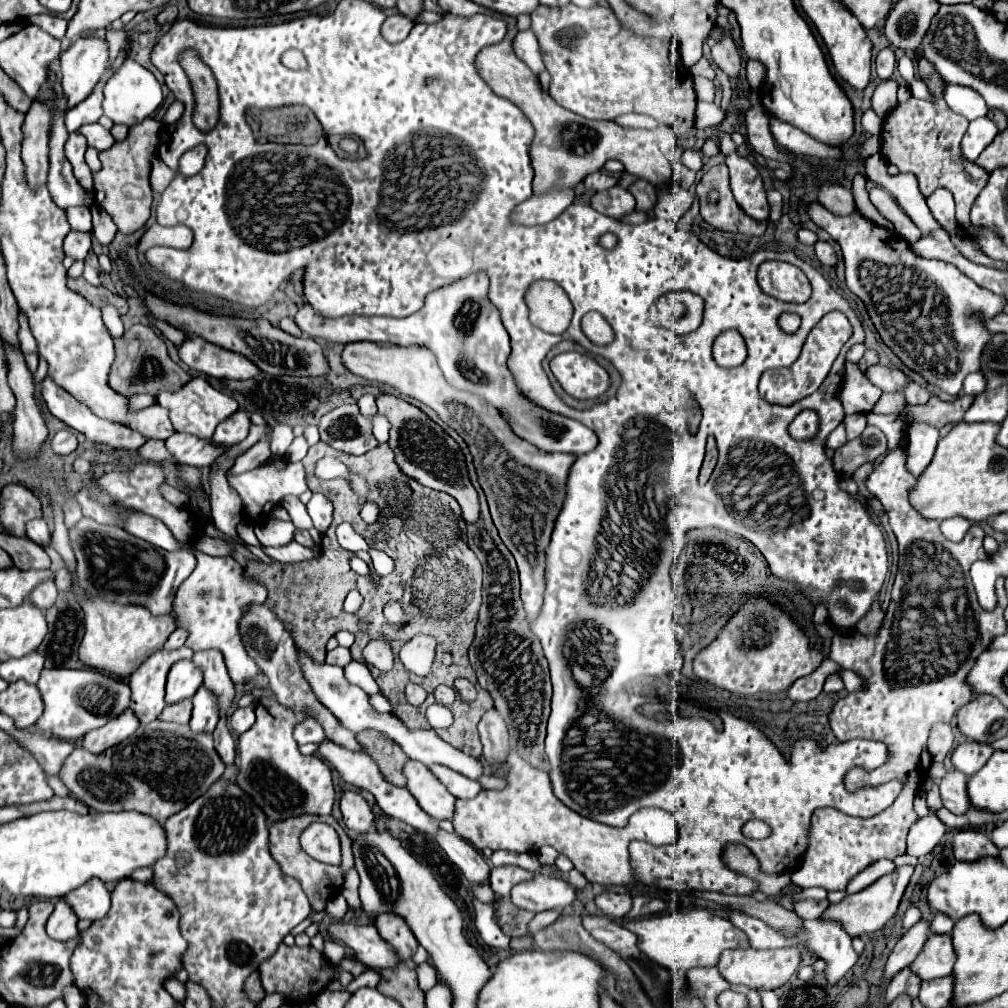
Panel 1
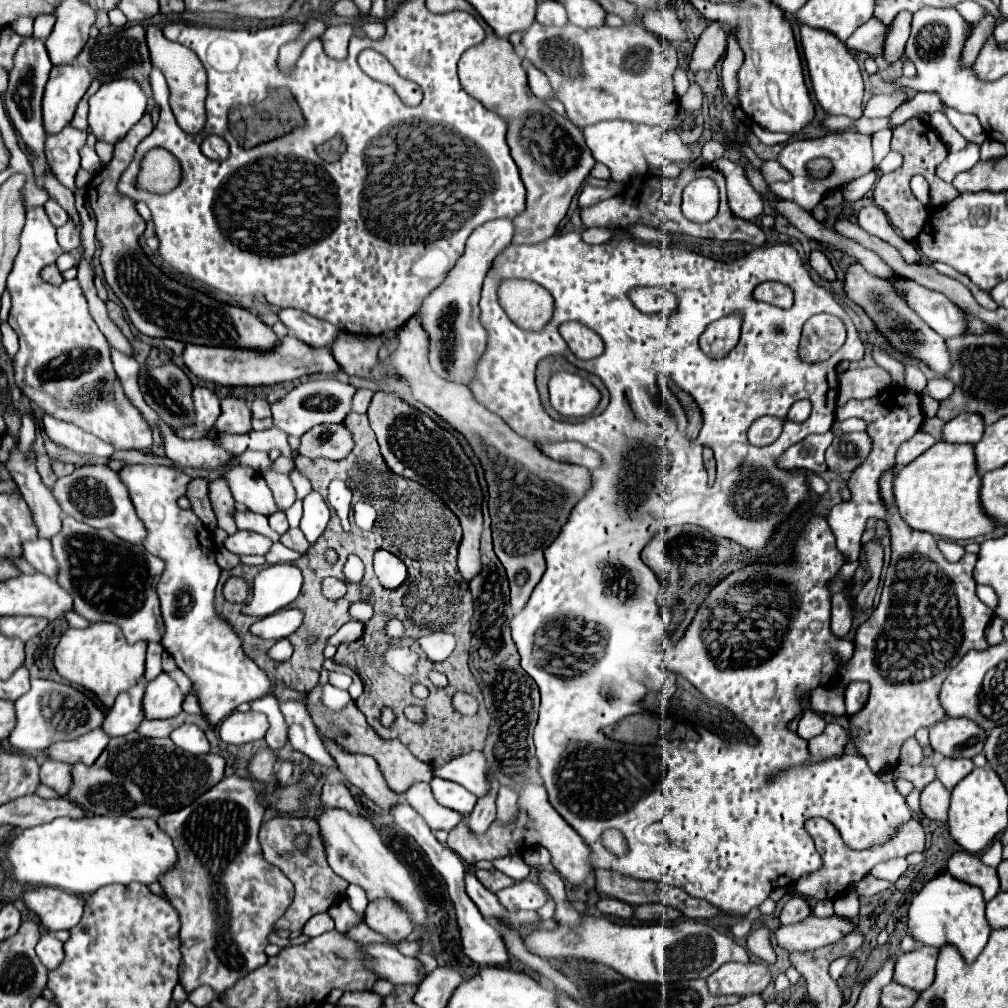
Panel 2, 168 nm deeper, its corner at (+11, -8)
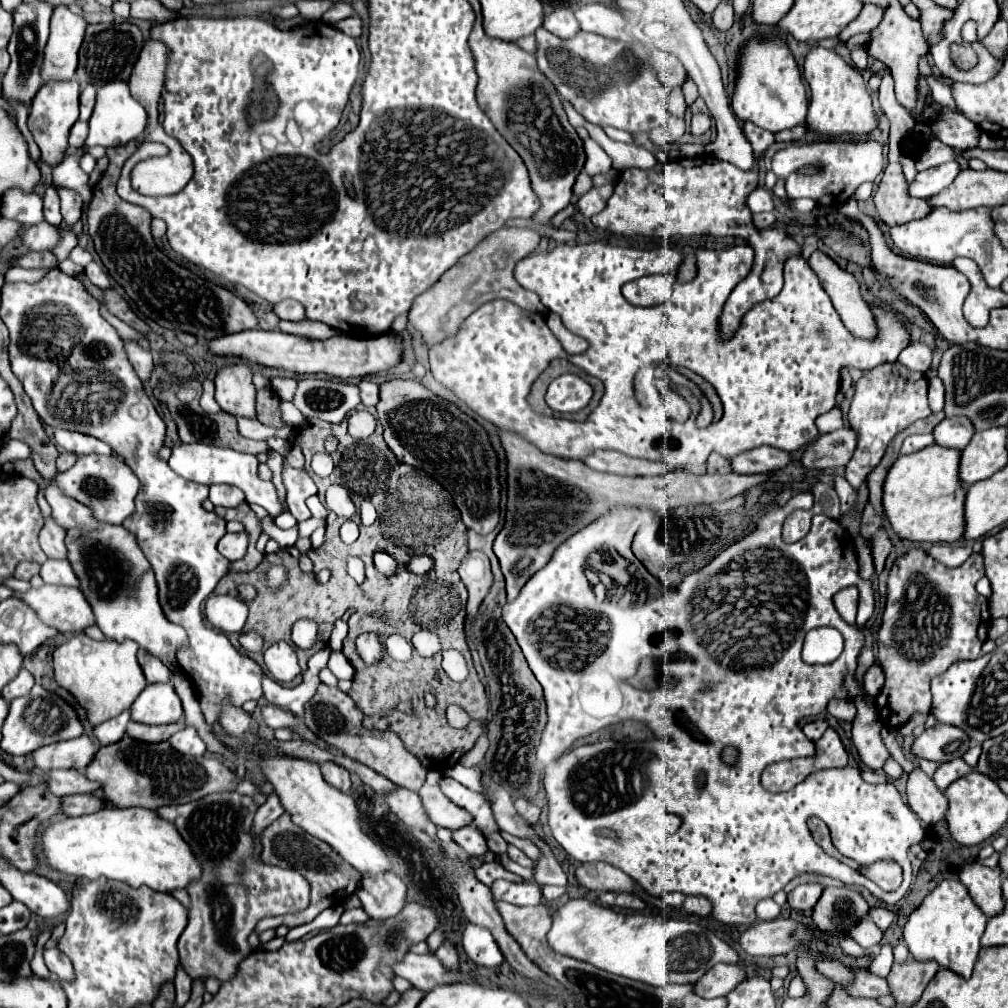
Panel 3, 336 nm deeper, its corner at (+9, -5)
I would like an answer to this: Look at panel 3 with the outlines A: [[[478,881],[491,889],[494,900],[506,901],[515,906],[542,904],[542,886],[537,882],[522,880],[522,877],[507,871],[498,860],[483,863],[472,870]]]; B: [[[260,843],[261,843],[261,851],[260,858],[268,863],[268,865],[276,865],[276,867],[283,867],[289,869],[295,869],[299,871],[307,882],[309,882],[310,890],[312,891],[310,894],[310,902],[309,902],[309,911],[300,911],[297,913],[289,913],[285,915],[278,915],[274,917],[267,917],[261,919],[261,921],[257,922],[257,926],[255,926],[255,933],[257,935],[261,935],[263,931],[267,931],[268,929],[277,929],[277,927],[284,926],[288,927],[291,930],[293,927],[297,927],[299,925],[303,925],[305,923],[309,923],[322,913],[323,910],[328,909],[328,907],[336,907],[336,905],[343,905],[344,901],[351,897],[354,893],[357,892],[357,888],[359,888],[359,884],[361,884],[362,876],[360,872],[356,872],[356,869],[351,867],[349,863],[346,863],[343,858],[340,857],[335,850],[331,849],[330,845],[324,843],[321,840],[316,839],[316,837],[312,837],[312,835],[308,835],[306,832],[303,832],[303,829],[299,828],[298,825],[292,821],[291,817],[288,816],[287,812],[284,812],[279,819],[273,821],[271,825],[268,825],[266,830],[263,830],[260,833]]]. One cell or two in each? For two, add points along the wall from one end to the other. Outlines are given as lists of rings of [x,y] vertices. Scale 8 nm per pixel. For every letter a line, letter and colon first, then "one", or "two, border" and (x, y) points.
A: two, border (521, 881), (499, 878), (490, 888)
B: one

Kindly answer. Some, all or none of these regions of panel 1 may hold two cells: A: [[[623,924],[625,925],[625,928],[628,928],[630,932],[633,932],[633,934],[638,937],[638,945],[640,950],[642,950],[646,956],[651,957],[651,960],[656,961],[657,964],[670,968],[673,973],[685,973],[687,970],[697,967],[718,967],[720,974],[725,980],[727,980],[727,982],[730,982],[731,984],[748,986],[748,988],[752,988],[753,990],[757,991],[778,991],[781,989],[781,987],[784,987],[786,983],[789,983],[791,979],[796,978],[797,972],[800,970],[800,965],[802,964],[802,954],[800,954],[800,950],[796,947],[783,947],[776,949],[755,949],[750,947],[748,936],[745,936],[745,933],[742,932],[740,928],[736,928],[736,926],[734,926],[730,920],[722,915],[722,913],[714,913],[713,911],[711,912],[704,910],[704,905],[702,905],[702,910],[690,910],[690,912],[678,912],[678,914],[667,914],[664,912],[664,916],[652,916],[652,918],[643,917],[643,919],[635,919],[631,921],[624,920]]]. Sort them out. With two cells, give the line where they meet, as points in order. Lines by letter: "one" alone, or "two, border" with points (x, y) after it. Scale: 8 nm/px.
A: two, border (749, 947), (725, 949), (718, 957), (717, 966)

